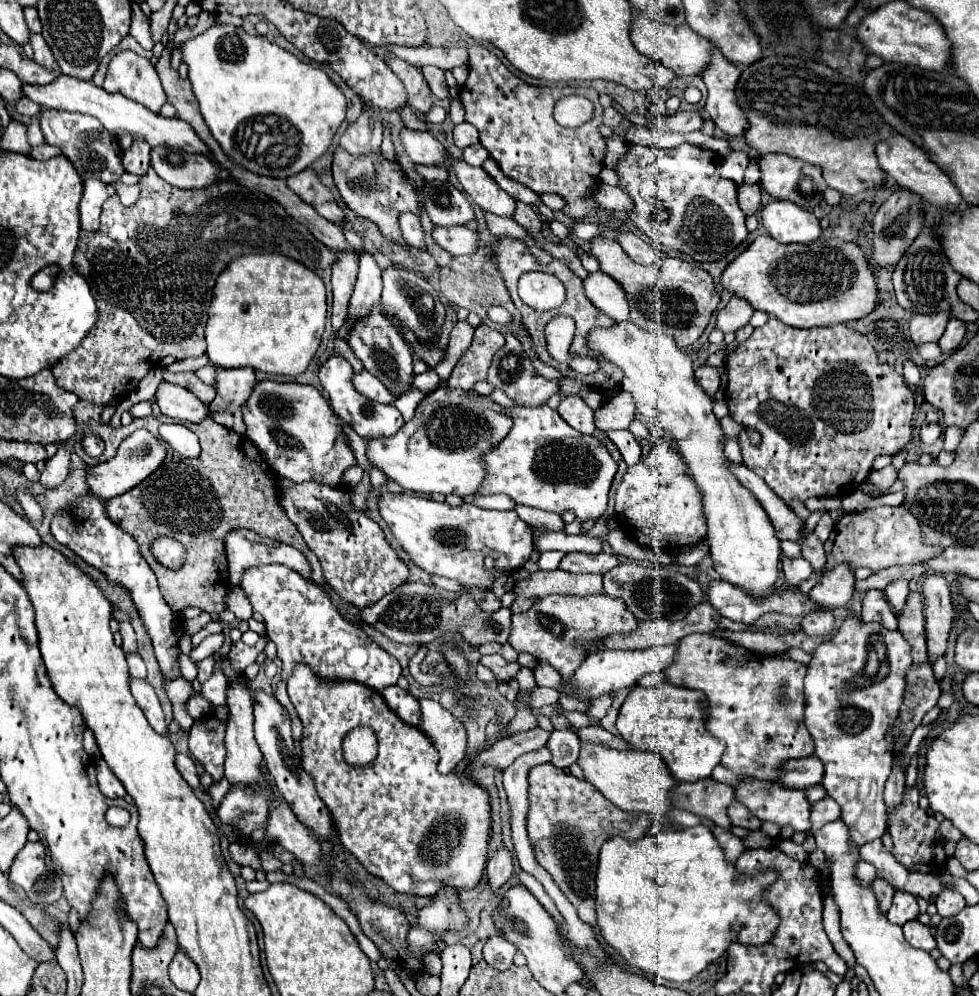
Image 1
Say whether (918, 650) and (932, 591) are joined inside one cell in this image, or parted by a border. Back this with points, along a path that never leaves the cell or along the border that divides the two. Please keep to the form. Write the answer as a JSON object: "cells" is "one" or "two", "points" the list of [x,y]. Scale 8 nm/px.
{"cells":"two","points":[[920,592],[922,593],[925,605],[926,647],[928,661]]}

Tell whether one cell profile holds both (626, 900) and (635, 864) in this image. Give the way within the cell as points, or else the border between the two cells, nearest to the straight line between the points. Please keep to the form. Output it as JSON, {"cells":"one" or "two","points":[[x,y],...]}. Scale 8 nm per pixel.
{"cells":"one","points":[[630,882]]}

